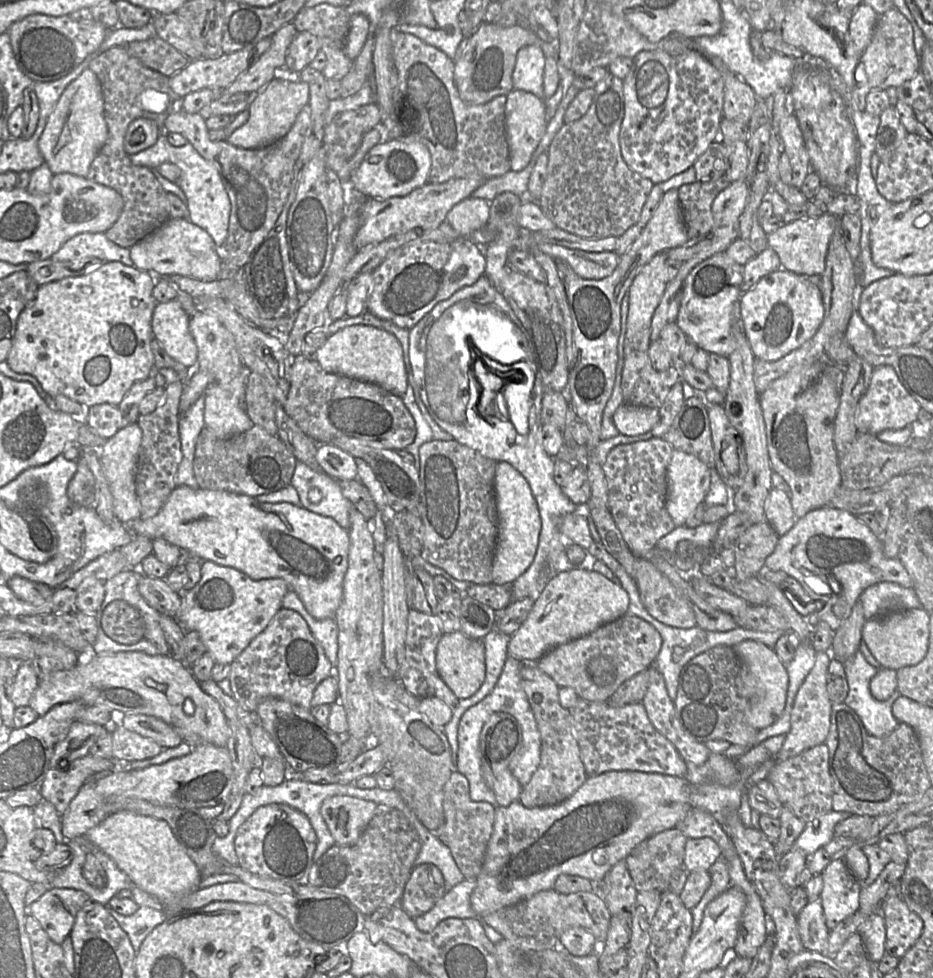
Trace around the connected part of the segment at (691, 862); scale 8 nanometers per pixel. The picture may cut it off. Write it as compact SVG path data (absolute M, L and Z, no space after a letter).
M689 838L685 846L683 866L688 872L708 871L720 855L721 849L712 838Z

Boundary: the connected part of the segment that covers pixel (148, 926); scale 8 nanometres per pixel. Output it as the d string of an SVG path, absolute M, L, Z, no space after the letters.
M139 906L137 911L125 916L110 909L110 914L127 933L134 951L137 953L144 939L159 924L163 923L167 913L162 908Z

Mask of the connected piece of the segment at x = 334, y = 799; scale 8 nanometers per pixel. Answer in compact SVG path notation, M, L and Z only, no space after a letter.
M335 795L323 800L321 814L335 843L349 846L357 842L377 805L350 795Z

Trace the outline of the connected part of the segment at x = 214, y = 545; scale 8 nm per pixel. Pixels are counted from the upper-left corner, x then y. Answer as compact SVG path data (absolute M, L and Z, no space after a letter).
M176 486L161 510L148 519L138 518L127 525L133 535L151 540L164 538L191 555L191 559L212 561L231 567L253 580L281 578L317 620L334 618L343 596L343 581L348 568L350 539L348 530L332 518L312 513L289 503L262 503L254 497L221 490Z

